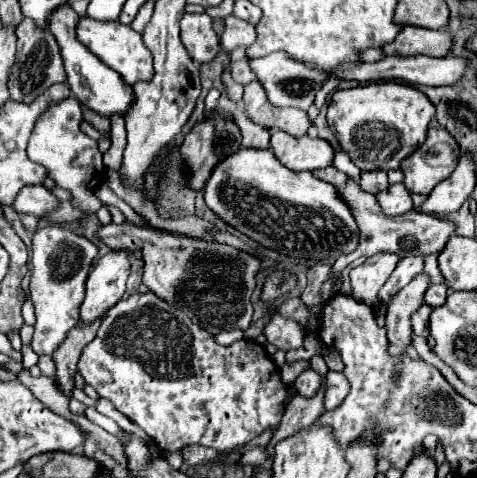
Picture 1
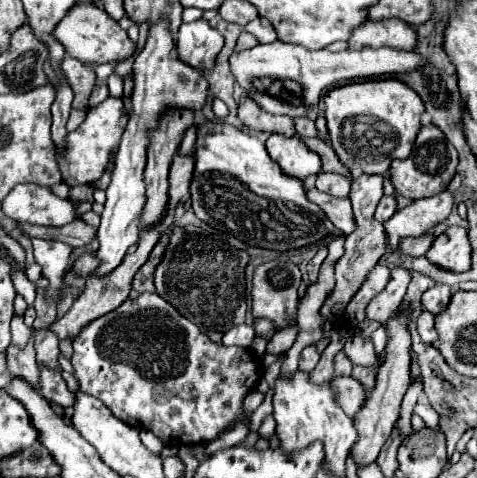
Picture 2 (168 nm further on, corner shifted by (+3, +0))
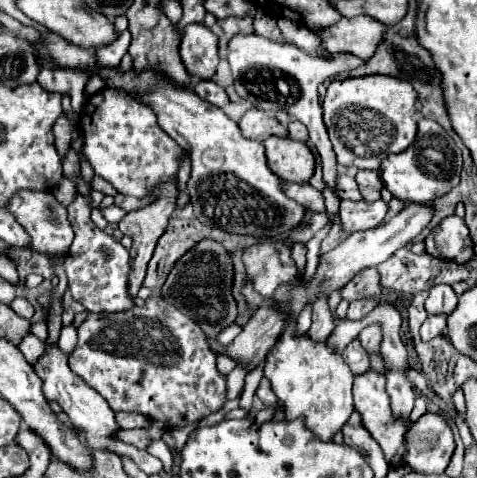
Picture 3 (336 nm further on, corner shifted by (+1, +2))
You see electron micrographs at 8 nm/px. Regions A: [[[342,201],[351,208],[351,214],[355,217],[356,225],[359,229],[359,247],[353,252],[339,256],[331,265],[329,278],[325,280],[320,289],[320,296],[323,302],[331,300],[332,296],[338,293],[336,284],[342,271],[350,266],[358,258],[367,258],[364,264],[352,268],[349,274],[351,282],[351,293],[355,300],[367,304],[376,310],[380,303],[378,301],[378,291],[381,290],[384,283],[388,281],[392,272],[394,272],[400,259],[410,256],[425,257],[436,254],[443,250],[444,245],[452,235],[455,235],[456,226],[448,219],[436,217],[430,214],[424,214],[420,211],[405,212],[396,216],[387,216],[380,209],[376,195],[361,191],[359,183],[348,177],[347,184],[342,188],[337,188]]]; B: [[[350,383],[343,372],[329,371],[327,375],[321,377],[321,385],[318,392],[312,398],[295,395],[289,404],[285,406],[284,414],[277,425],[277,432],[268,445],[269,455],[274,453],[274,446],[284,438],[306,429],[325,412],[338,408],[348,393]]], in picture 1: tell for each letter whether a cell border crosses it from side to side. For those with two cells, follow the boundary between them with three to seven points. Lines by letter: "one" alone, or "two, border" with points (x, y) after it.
A: two, border (401, 258), (394, 253), (377, 253), (367, 259)
B: two, border (326, 375), (326, 387), (323, 398), (326, 411)

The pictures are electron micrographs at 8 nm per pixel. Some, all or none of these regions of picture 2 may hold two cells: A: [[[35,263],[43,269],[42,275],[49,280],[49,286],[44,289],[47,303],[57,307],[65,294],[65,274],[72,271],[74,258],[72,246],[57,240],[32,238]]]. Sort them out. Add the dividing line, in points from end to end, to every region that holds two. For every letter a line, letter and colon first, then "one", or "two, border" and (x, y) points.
A: one

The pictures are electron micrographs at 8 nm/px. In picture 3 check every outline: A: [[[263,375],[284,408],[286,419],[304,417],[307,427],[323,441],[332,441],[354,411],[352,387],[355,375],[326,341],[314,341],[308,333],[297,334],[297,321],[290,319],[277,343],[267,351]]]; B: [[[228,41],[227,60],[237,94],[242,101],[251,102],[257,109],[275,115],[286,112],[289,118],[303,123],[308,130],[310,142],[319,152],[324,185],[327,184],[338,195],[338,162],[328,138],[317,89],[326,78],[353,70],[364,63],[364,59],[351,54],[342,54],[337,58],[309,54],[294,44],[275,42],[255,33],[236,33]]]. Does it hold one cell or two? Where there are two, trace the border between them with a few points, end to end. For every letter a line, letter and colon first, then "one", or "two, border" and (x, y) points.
A: one
B: one

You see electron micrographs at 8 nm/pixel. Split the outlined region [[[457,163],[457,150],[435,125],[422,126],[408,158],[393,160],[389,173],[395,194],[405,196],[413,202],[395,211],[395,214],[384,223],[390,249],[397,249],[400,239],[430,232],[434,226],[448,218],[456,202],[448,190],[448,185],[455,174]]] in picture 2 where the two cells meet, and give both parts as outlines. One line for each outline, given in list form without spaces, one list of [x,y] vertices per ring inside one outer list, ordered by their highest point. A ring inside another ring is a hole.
[[[435,125],[422,126],[408,158],[393,160],[391,164],[389,173],[395,187],[395,194],[414,201],[446,191],[455,174],[457,163],[457,150],[440,132],[440,129]]]
[[[448,189],[428,198],[414,200],[408,206],[395,211],[384,223],[388,247],[397,249],[400,239],[420,236],[432,231],[434,226],[446,220],[456,200]]]

